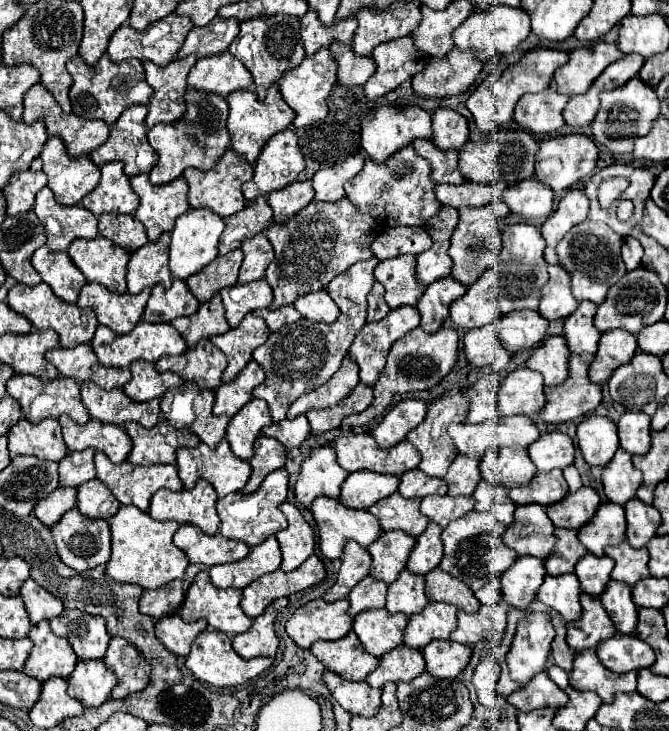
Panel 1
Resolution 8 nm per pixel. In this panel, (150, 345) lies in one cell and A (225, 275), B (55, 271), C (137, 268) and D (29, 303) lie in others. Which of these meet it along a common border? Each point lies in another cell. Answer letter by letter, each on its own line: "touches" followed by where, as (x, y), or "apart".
A: apart
B: apart
C: apart
D: touches (94, 333)

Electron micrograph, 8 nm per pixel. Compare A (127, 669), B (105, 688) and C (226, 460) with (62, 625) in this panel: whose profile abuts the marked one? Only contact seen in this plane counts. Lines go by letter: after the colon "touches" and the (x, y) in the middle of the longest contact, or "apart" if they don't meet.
A: touches (106, 647)
B: touches (90, 659)
C: apart

